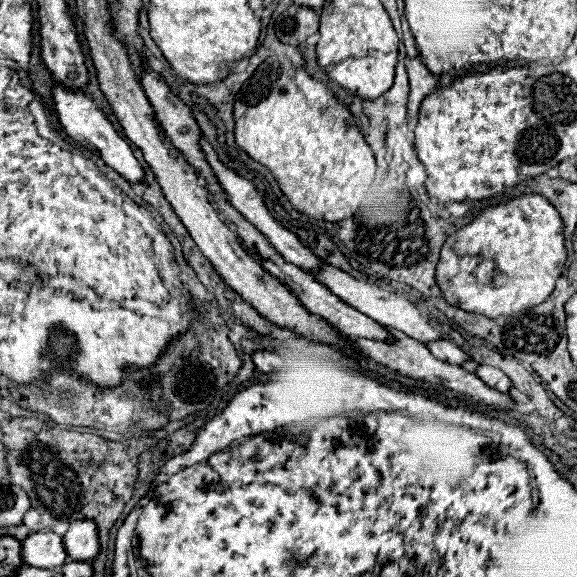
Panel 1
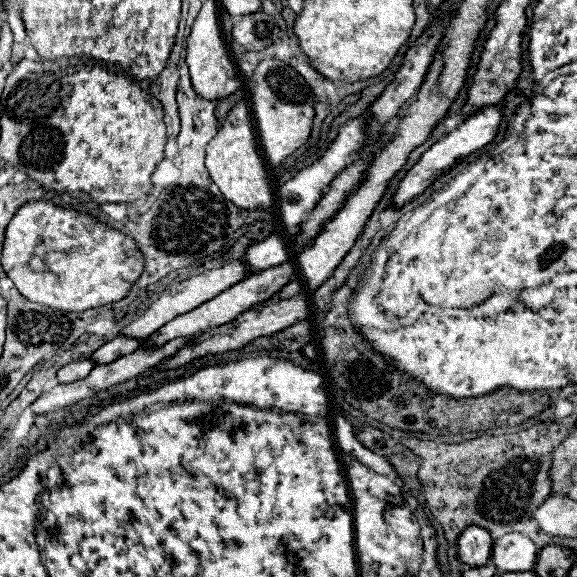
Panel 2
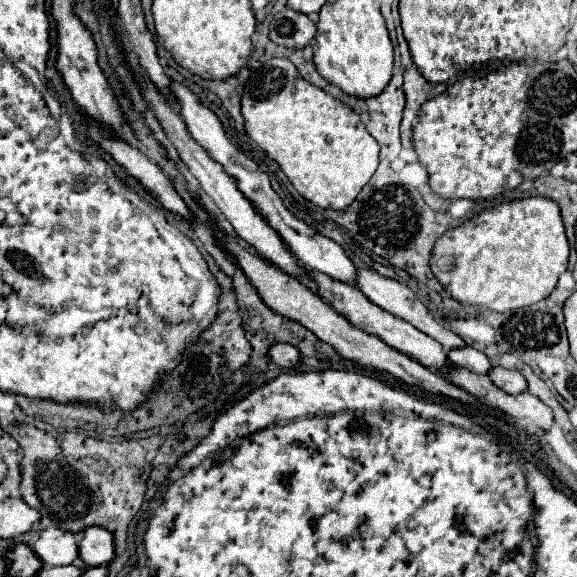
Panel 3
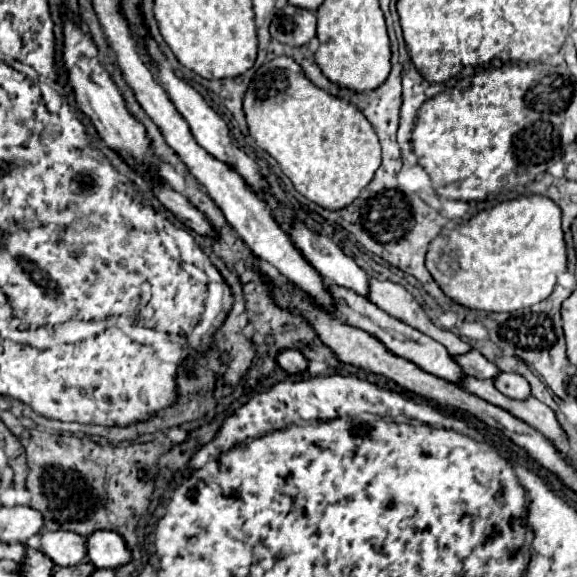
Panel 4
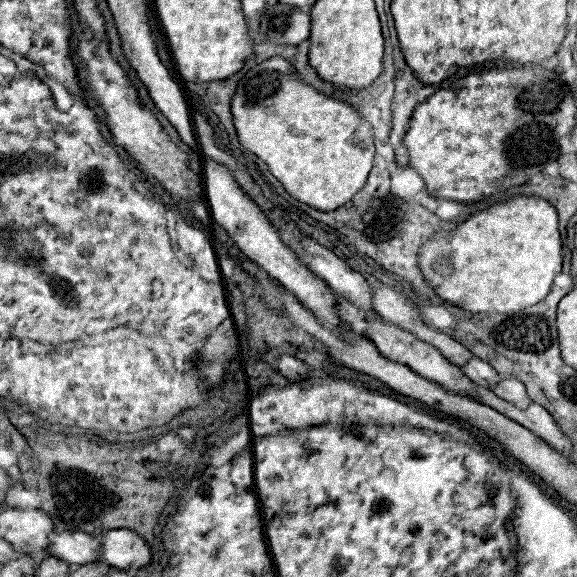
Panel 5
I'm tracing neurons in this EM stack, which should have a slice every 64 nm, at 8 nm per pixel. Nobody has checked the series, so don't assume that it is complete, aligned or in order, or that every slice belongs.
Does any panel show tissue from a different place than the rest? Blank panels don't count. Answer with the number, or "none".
none

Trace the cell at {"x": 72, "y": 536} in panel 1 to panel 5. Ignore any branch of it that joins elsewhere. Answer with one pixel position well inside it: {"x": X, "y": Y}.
{"x": 125, "y": 550}

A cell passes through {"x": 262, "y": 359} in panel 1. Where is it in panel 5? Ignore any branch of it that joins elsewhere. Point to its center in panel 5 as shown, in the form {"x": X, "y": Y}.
{"x": 296, "y": 371}

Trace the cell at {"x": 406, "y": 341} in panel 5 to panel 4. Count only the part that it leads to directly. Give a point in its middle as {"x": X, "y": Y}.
{"x": 401, "y": 340}

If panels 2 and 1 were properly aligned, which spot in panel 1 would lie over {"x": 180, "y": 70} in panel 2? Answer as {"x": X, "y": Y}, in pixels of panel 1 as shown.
{"x": 402, "y": 62}

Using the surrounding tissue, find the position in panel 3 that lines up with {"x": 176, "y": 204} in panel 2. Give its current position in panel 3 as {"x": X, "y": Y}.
{"x": 404, "y": 202}

